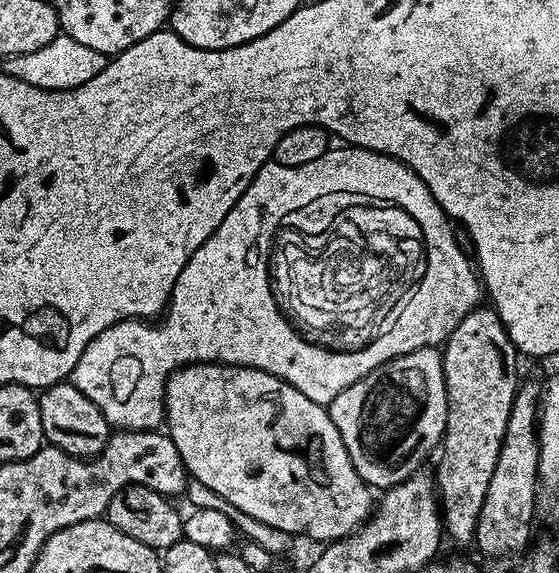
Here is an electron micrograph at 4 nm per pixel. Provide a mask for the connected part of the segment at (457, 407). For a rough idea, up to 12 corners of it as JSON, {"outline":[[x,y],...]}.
{"outline":[[492,307],[443,343],[443,533],[477,536],[519,388]]}

